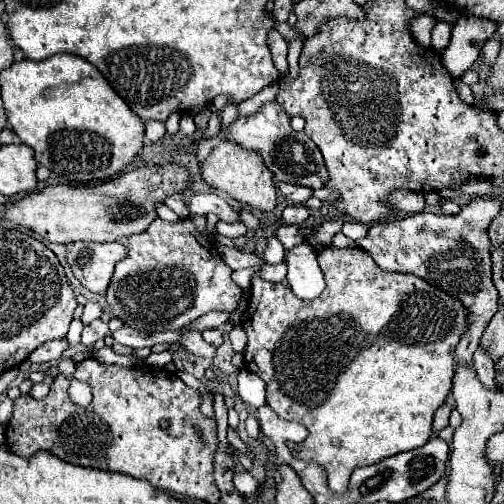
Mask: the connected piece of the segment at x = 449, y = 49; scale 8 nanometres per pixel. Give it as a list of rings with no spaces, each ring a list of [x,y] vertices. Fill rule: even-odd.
[[[462,16],[454,28],[452,38],[442,54],[444,68],[454,76],[460,78],[478,58],[480,46],[494,36],[496,22],[476,16]]]

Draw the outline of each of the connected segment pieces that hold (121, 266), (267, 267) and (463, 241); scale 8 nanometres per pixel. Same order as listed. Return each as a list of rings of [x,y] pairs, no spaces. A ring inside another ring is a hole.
[[[156,218],[146,232],[134,234],[128,238],[128,254],[124,260],[116,264],[112,282],[106,290],[106,300],[112,306],[116,318],[120,318],[126,326],[136,328],[140,332],[164,332],[164,330],[182,330],[192,320],[211,311],[232,312],[238,308],[242,290],[230,278],[232,270],[222,262],[216,242],[206,234],[198,232],[190,218],[168,224]]]
[[[264,264],[258,270],[260,276],[264,276],[264,280],[272,280],[272,282],[282,282],[286,278],[286,264]]]
[[[476,198],[468,206],[464,206],[456,216],[444,216],[444,214],[430,214],[430,212],[418,212],[414,216],[394,220],[394,222],[378,222],[368,228],[368,234],[360,240],[356,240],[356,246],[362,248],[370,258],[384,270],[392,272],[408,272],[424,278],[426,282],[450,292],[454,298],[462,300],[466,308],[470,308],[470,324],[472,328],[468,330],[468,336],[464,336],[456,348],[456,362],[466,364],[468,368],[474,366],[474,352],[480,346],[480,336],[498,310],[498,292],[492,284],[492,262],[490,262],[490,240],[488,240],[488,226],[490,222],[498,216],[502,208],[500,198]]]

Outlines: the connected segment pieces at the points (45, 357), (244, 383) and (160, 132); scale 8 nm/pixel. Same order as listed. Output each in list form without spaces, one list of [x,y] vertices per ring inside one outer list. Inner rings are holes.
[[[60,338],[60,340],[50,340],[42,346],[38,346],[30,356],[28,360],[32,364],[44,364],[44,362],[54,362],[62,356],[62,352],[68,348],[68,340],[66,338]]]
[[[242,368],[240,374],[238,374],[238,394],[240,394],[242,402],[252,406],[252,408],[260,408],[260,406],[266,404],[264,382],[246,368]]]
[[[152,120],[152,122],[146,122],[146,138],[150,140],[150,142],[158,142],[158,140],[162,140],[164,138],[164,124],[162,122],[156,122],[156,120]]]

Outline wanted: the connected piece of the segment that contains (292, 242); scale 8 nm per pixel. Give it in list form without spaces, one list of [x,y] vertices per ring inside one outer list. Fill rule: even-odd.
[[[286,224],[276,230],[276,236],[278,236],[278,240],[284,244],[286,250],[302,244],[302,238],[304,238],[302,226],[286,226]]]

